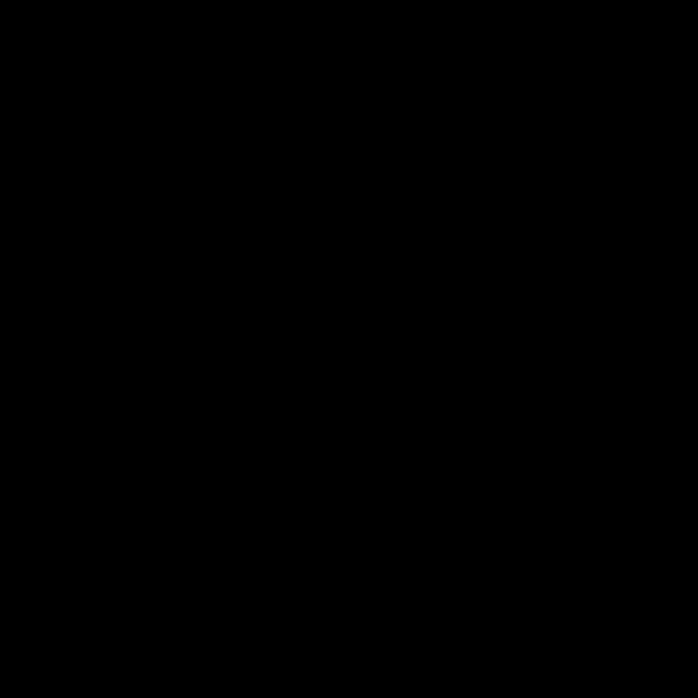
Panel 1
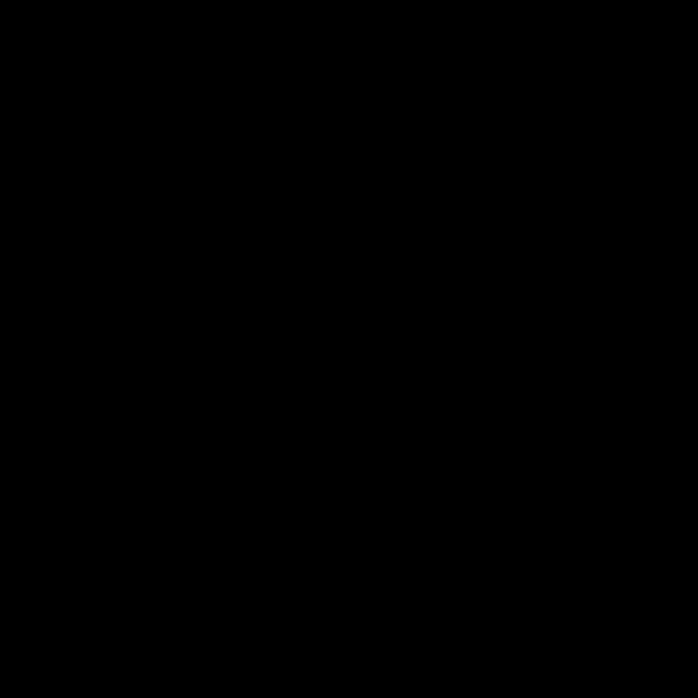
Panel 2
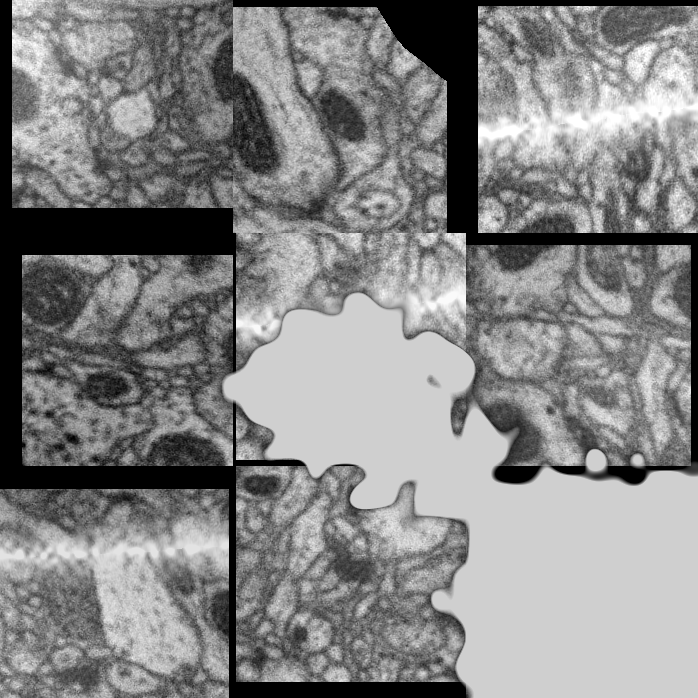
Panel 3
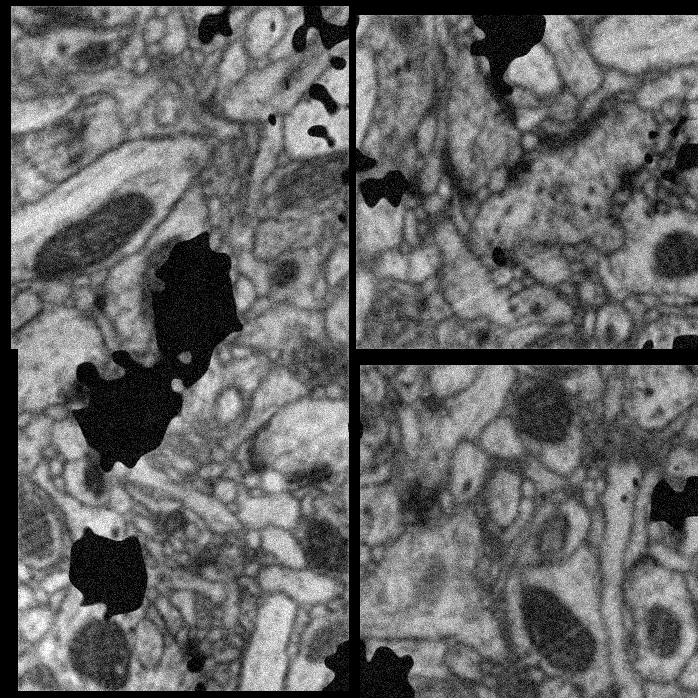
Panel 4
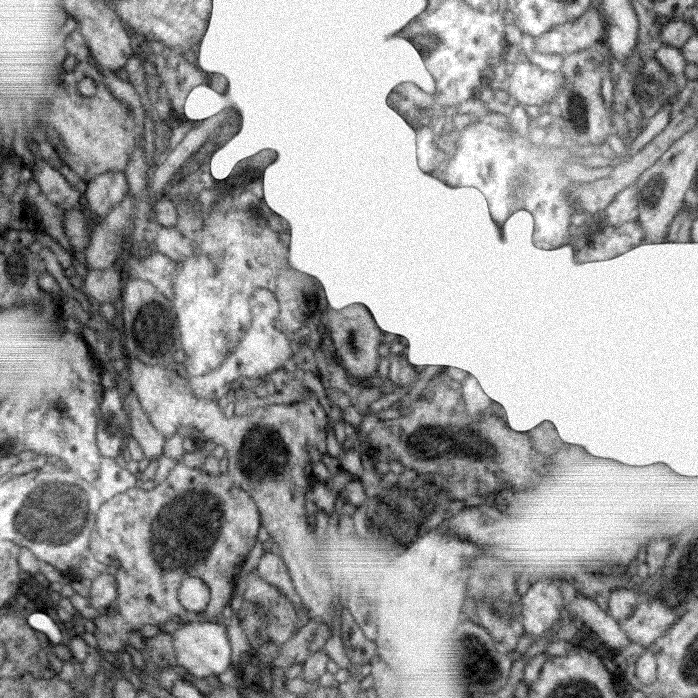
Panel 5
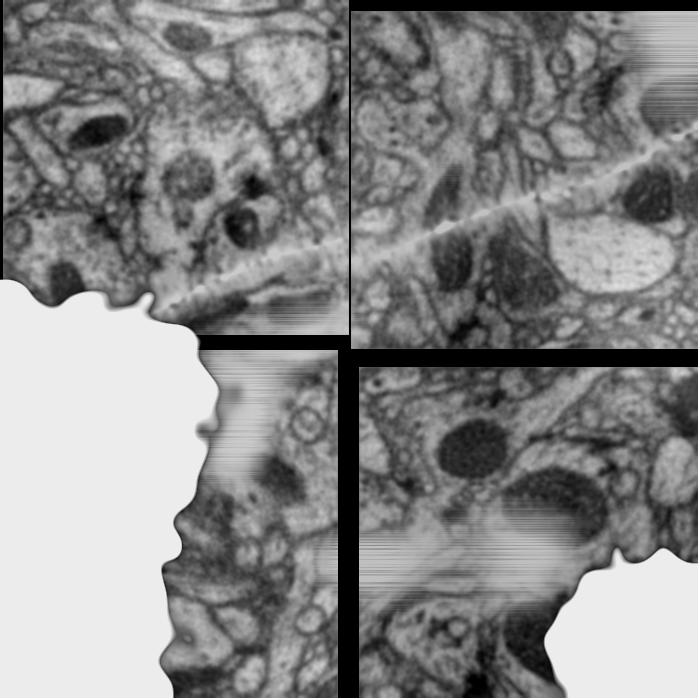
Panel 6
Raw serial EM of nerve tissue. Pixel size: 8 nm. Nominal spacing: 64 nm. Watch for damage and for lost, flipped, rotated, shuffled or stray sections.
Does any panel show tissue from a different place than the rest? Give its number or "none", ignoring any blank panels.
none

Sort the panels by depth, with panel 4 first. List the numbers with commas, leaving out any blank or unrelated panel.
4, 3, 5, 6

